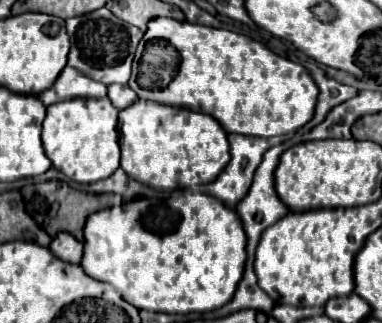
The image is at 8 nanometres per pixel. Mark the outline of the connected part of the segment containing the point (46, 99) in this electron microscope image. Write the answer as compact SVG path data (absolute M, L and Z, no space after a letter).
M67 65L54 83L54 87L46 89L38 95L44 105L52 105L56 101L72 99L72 97L104 97L107 95L107 86L82 75L80 71Z

